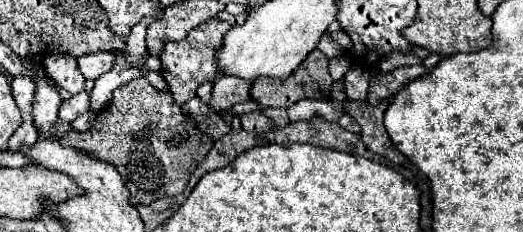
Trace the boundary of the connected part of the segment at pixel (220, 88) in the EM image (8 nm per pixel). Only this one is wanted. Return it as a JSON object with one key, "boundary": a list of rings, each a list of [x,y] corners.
{"boundary":[[[222,74],[214,82],[210,108],[214,112],[220,112],[220,110],[230,110],[236,104],[244,104],[250,100],[250,88],[252,88],[252,82],[238,78],[238,76],[224,76]]]}

